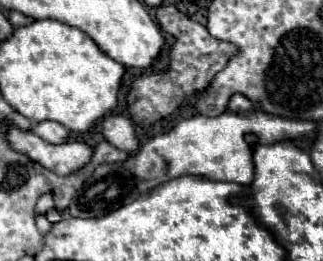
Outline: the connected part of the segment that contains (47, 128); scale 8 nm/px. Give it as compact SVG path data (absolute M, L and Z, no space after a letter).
M40 121L40 123L36 123L34 127L32 127L32 131L38 135L38 137L42 137L44 141L48 141L48 143L64 143L66 139L68 139L68 129L66 127L62 127L60 123L54 123L54 121Z

